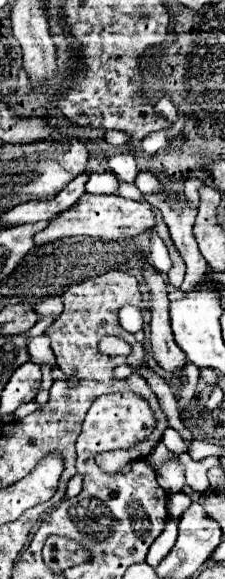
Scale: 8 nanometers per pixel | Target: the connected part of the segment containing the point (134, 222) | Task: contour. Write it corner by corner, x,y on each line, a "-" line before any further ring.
85,193
73,209
55,217
47,229
43,229
41,233
35,235
35,245
45,245
49,241
57,241
57,239
71,237
71,235
87,235
87,237
97,237
97,239
105,239
105,241
137,237
137,235
153,229
155,225
157,225
155,213
153,213
151,205
147,205
147,203
137,203
137,201
115,197
115,195

